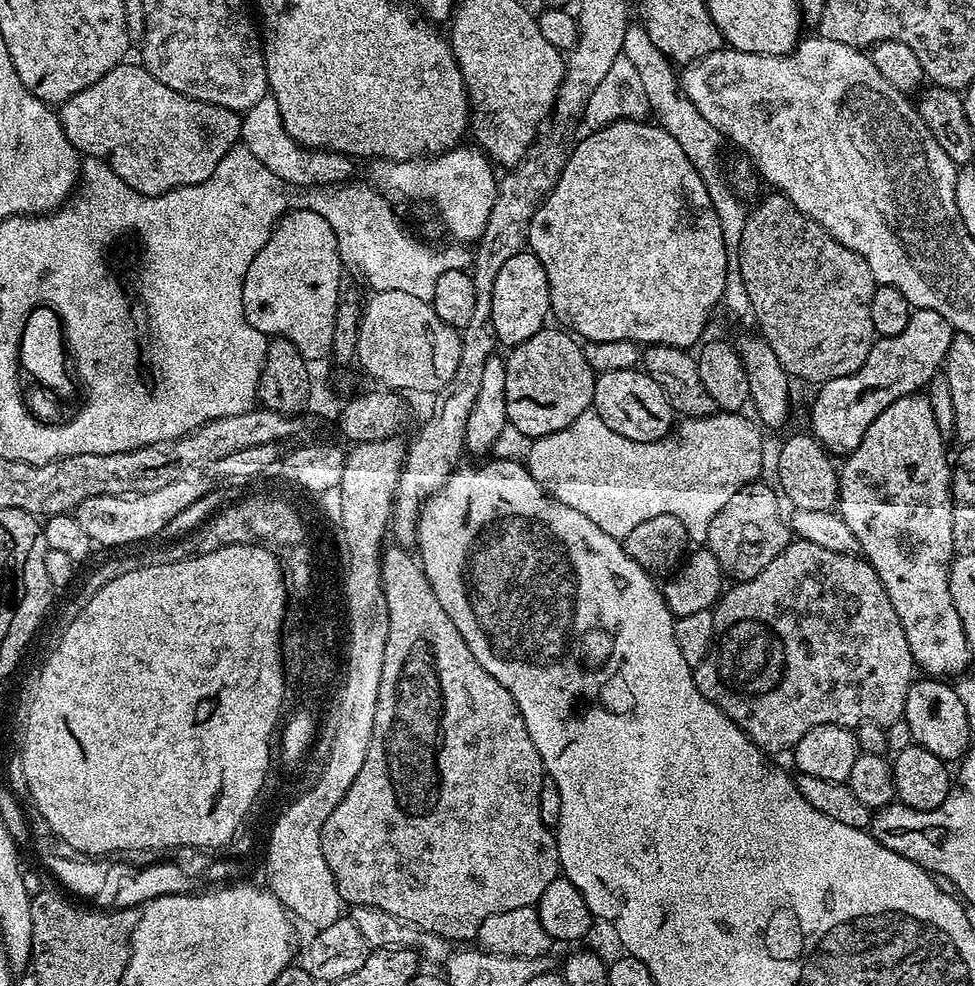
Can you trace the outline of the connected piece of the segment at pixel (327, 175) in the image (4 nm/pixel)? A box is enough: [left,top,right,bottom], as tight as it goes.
[240,94,353,189]

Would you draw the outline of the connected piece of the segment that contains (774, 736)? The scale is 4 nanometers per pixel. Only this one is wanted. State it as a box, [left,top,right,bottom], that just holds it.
[692,539,917,754]

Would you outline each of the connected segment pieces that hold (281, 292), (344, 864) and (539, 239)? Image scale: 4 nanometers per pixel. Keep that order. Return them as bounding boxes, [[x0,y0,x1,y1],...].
[[242,206,342,358],[322,547,561,942],[528,120,728,349]]

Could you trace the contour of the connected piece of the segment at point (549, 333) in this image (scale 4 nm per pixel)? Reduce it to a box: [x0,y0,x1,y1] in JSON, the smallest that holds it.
[506,326,597,438]

